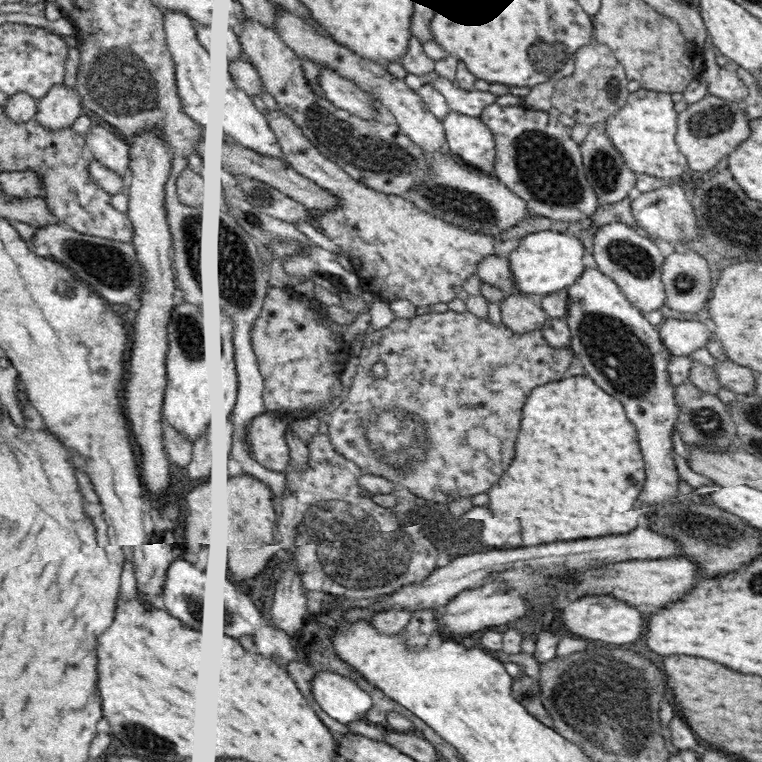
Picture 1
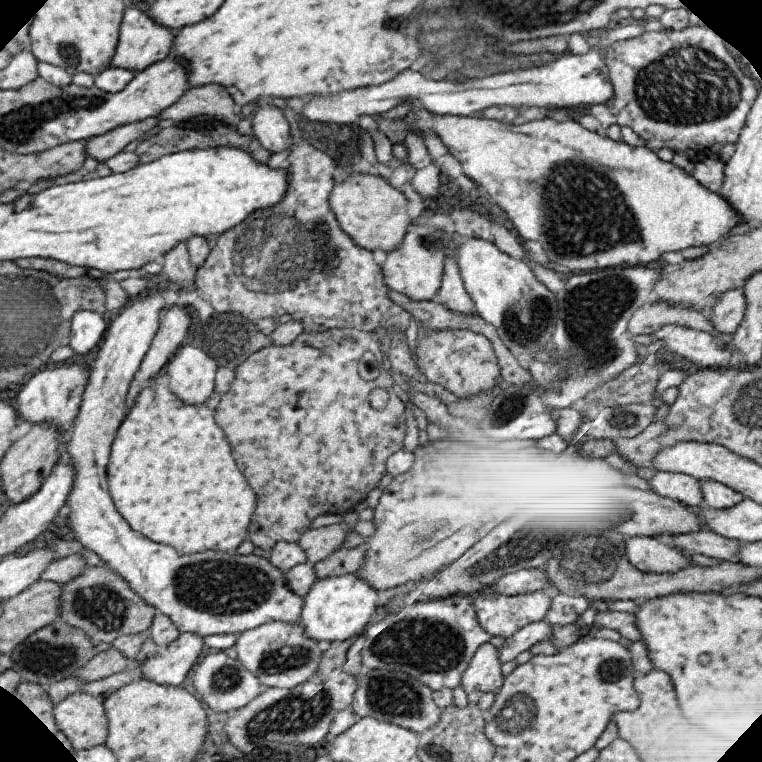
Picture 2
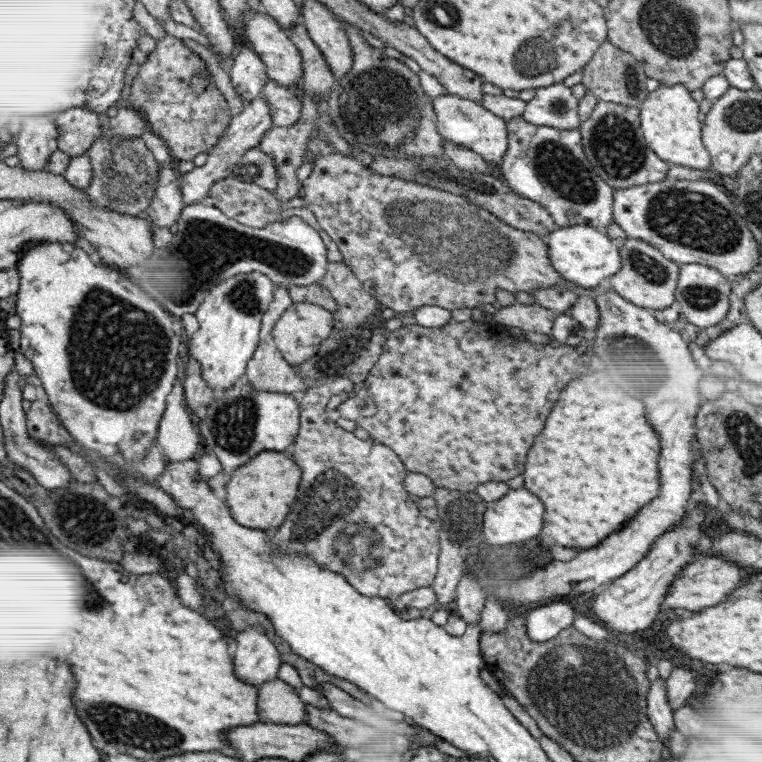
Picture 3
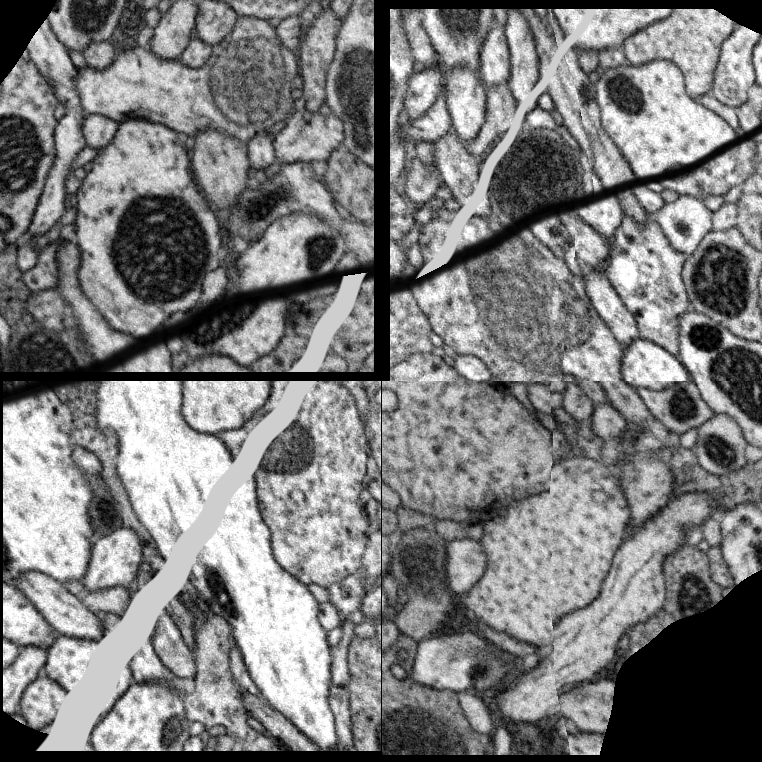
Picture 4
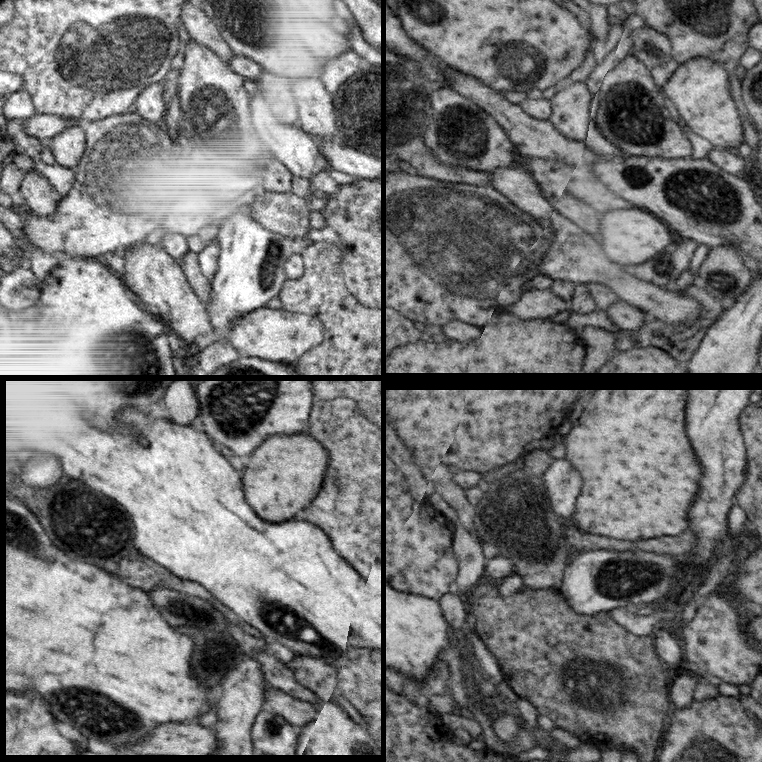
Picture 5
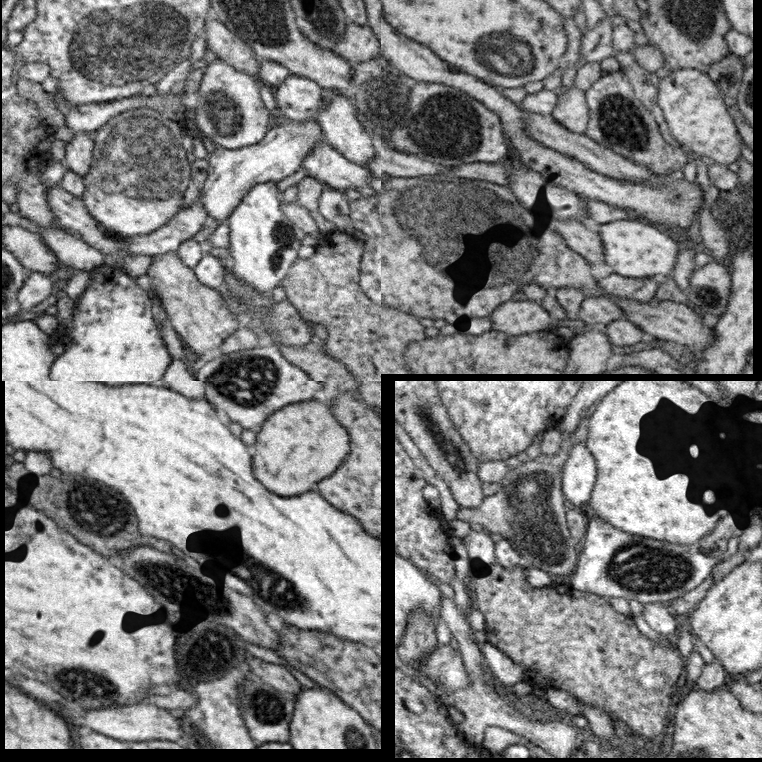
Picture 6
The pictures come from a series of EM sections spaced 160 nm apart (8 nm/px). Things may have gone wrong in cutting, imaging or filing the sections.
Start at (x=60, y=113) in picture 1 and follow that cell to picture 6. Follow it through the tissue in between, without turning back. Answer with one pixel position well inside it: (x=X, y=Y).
(x=78, y=153)

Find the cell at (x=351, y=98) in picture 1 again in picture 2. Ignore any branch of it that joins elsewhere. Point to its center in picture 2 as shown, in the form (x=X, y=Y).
(x=650, y=555)

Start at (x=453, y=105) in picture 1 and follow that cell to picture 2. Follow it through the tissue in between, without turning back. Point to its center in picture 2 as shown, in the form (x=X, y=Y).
(x=525, y=637)

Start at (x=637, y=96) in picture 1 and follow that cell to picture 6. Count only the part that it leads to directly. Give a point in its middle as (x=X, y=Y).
(x=694, y=109)

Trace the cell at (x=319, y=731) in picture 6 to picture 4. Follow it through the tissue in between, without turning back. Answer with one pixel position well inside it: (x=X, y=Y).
(x=140, y=743)

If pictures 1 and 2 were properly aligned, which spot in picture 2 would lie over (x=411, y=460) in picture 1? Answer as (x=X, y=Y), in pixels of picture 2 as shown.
(x=296, y=359)

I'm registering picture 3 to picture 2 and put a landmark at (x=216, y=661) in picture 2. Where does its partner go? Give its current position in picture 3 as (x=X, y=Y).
(x=688, y=311)

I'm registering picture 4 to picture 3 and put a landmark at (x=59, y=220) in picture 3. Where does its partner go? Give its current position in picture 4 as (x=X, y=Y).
(x=166, y=92)

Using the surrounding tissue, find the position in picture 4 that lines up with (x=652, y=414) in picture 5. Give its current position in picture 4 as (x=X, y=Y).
(x=602, y=519)

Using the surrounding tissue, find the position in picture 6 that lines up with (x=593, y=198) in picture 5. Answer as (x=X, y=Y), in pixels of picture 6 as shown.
(x=575, y=211)

